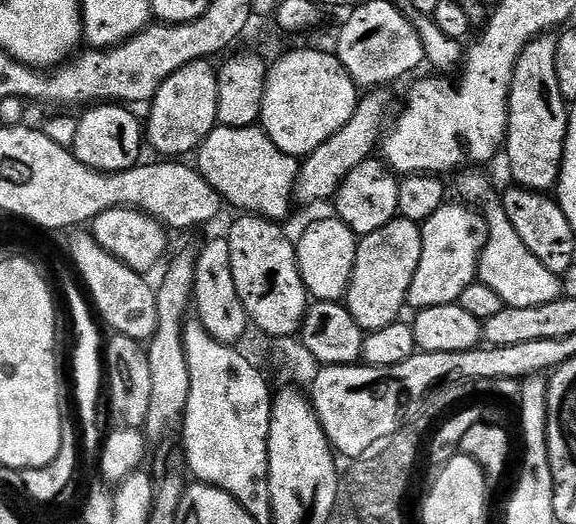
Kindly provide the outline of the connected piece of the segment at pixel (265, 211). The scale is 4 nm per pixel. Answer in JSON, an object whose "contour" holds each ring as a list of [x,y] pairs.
{"contour":[[[216,125],[196,151],[195,169],[215,188],[226,203],[249,216],[282,220],[295,206],[298,159],[292,158],[270,140],[260,125],[229,127]]]}

